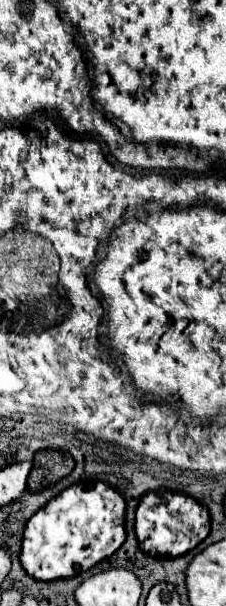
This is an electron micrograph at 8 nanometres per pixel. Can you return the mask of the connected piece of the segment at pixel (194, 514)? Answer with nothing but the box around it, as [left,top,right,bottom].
[135,491,209,557]

